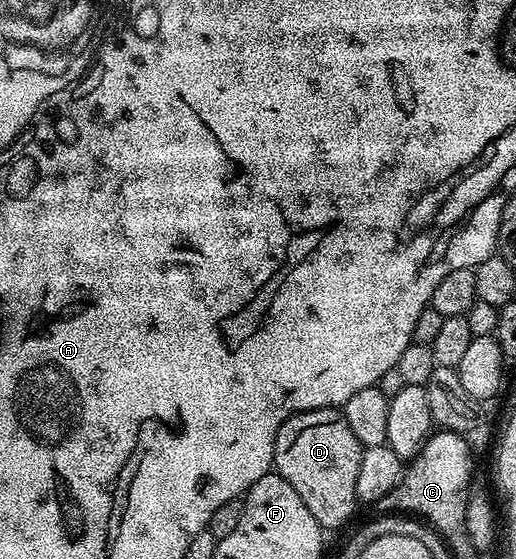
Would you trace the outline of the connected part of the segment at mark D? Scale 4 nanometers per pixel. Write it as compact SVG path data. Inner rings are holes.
M337 408L313 409L296 413L282 424L276 435L272 469L292 483L296 495L304 499L304 507L312 511L312 519L330 531L340 528L353 515L354 505L359 504L356 475L363 448Z

